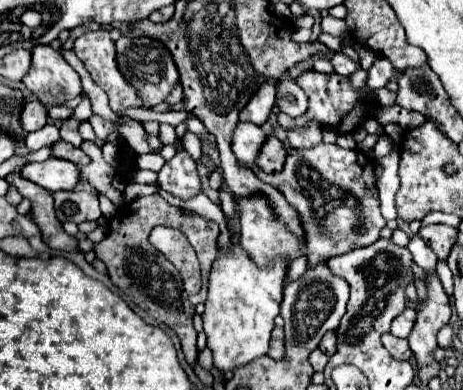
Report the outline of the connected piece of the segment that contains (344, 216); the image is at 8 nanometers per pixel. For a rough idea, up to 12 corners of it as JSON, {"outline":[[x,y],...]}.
{"outline":[[328,143],[254,171],[298,209],[308,265],[372,245],[374,161]]}

